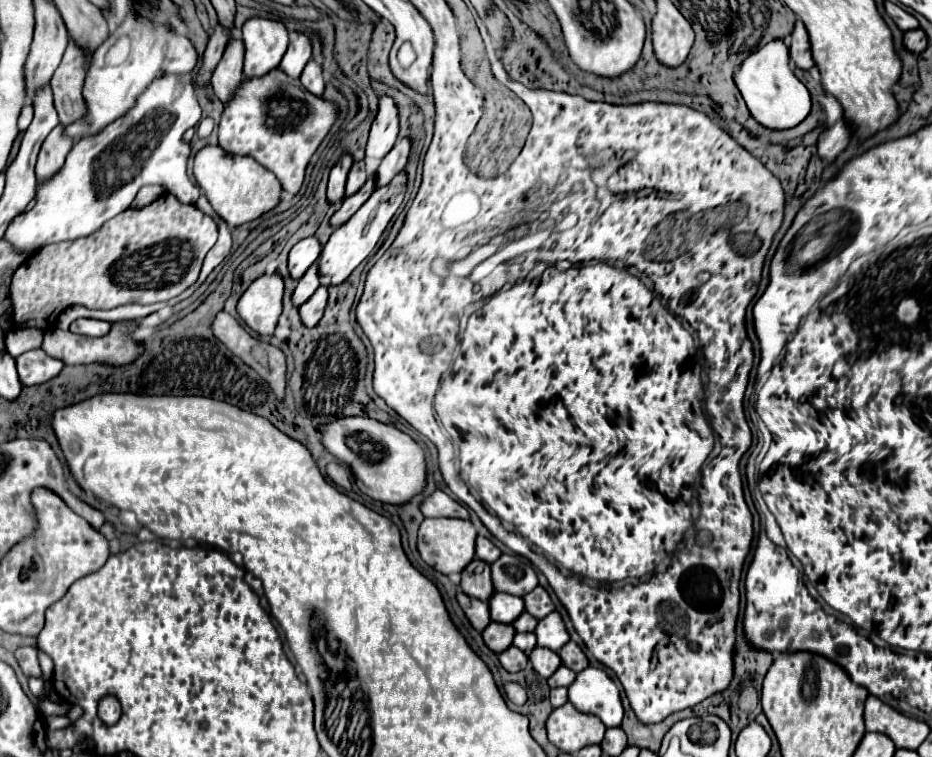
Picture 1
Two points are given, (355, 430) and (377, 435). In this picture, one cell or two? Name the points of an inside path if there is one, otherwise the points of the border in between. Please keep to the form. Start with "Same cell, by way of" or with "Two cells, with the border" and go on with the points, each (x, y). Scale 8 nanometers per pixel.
Same cell, by way of (365, 426)

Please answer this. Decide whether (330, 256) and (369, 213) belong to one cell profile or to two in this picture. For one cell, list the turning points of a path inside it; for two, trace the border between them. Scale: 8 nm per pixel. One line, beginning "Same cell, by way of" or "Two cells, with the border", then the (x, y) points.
Same cell, by way of (353, 238)

